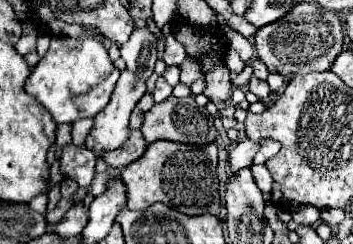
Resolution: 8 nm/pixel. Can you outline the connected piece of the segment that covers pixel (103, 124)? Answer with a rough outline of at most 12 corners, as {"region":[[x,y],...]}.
{"region":[[134,29],[126,69],[94,117],[86,149],[102,157],[128,141],[130,113],[154,73],[156,35]]}

